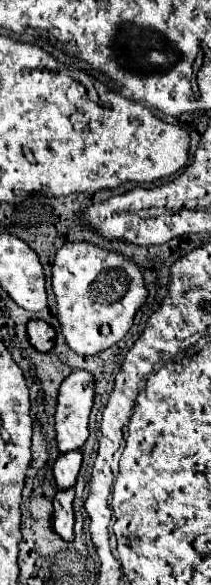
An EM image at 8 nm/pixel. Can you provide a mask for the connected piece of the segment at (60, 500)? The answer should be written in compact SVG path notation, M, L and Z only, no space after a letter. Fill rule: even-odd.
M73 489L67 491L57 491L55 499L53 499L53 527L59 533L61 539L65 541L73 541L73 523L75 523L75 515L73 515Z

